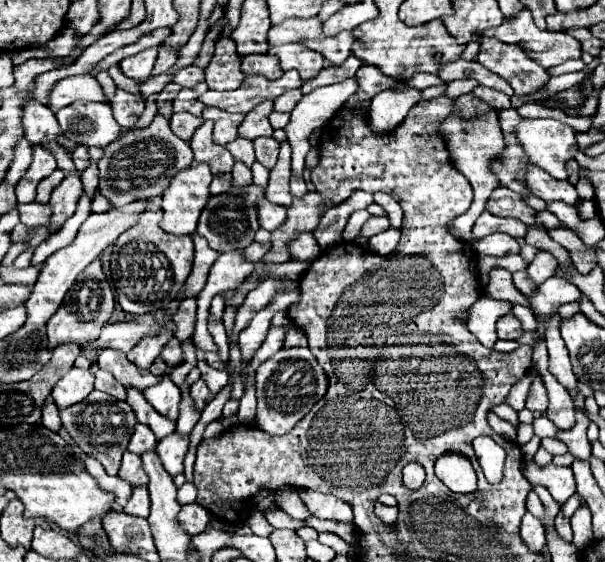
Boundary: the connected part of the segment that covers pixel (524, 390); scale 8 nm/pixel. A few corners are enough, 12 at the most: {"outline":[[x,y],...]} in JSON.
{"outline":[[534,367],[520,379],[508,395],[508,405],[524,409],[530,385],[536,379]]}

